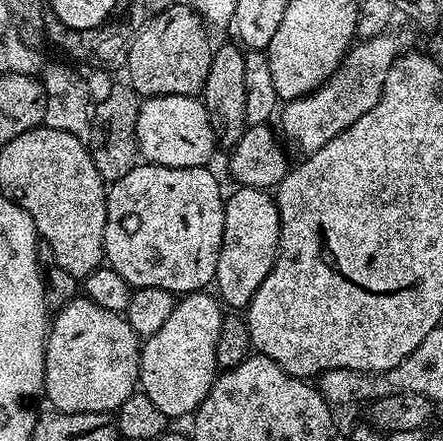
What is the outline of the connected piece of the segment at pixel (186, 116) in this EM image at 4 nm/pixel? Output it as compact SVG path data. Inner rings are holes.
M147 96L136 114L136 142L145 163L169 168L201 168L214 156L216 141L208 113L198 96Z

